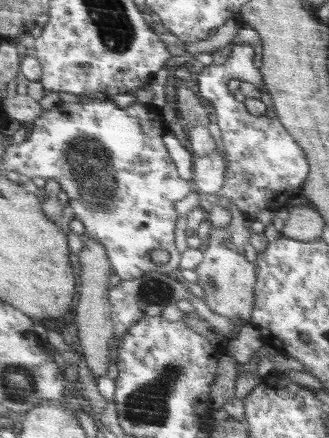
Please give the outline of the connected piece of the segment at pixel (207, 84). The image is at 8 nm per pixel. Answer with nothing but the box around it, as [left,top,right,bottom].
[196,43,310,223]

